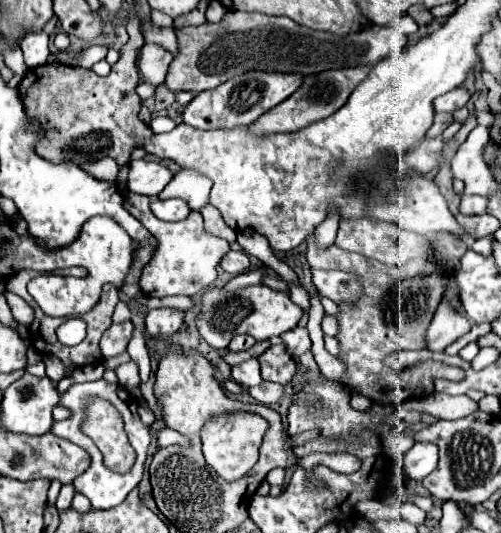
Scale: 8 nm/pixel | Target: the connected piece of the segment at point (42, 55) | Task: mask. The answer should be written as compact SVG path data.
M32 32L20 40L20 48L24 52L24 60L28 68L36 68L46 64L50 50L48 50L48 34L46 32Z

